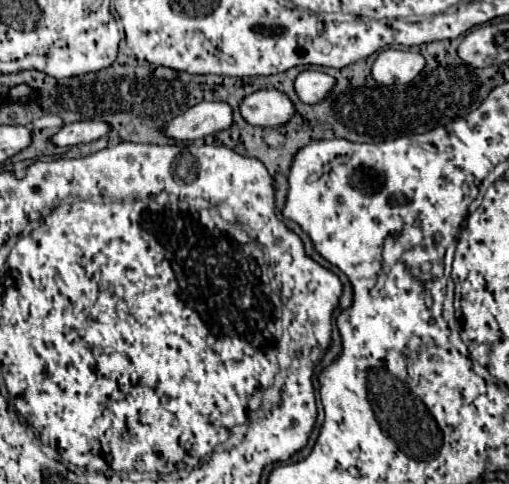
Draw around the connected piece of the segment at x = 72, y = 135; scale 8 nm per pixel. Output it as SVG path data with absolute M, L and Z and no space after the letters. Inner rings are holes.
M78 121L78 123L70 123L64 125L60 129L60 133L56 133L52 137L54 145L66 147L66 145L78 145L78 143L90 143L96 141L100 137L104 137L108 133L108 123L100 123L100 121Z

